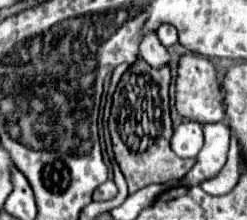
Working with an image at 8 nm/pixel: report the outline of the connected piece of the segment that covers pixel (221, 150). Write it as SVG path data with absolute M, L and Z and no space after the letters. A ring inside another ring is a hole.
M206 124L204 126L204 146L198 154L194 168L184 176L182 185L198 186L210 176L216 176L226 162L230 142L230 130L226 124Z

